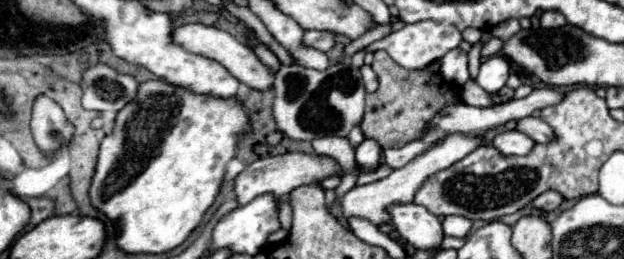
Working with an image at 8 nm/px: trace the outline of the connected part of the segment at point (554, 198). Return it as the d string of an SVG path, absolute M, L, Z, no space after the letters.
M546 191L540 197L536 197L532 201L532 205L538 207L538 209L542 209L542 211L554 211L554 209L558 209L558 205L562 201L564 201L564 197L558 191Z

